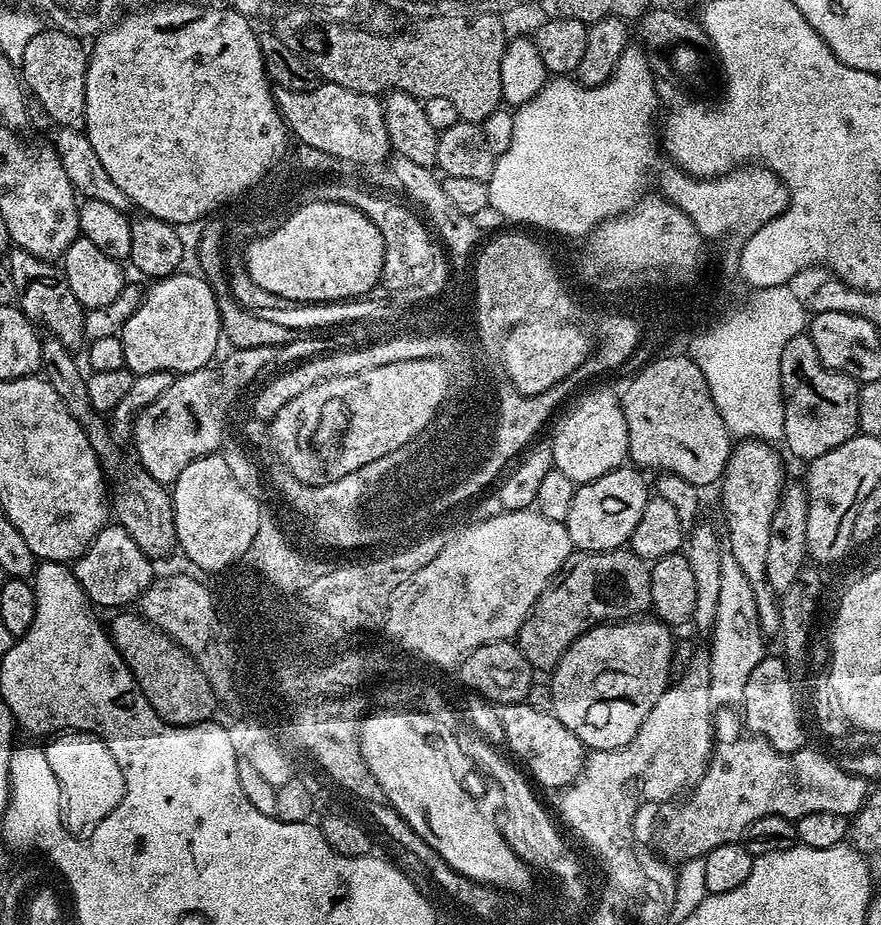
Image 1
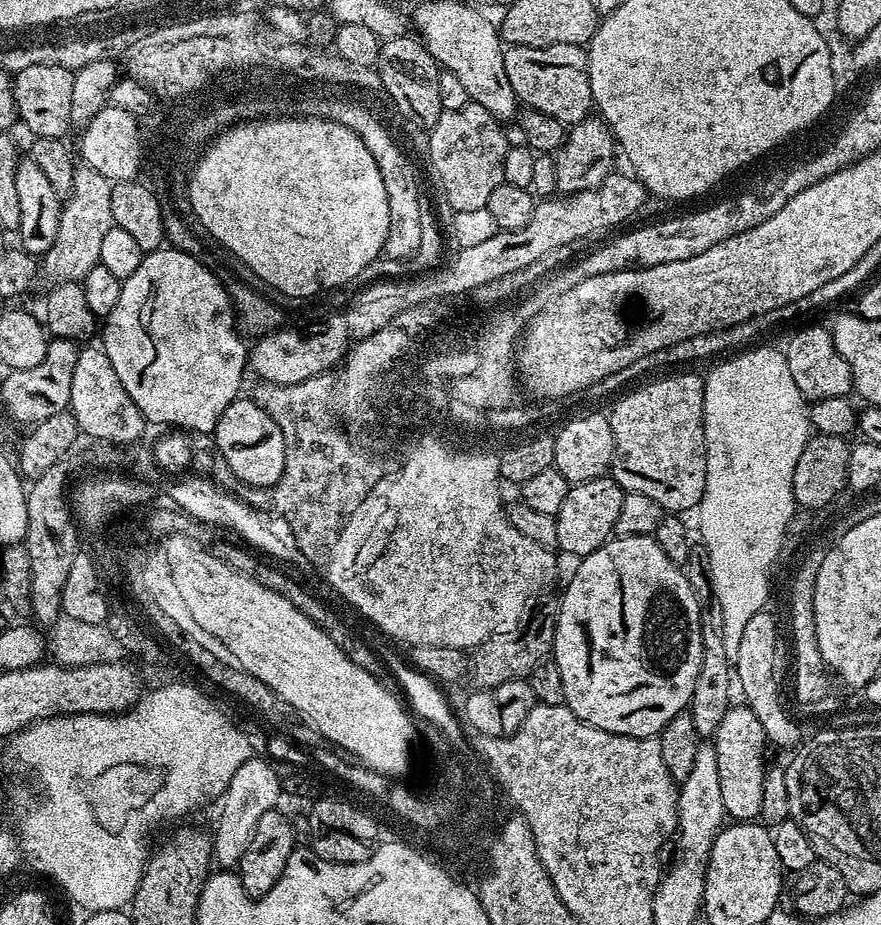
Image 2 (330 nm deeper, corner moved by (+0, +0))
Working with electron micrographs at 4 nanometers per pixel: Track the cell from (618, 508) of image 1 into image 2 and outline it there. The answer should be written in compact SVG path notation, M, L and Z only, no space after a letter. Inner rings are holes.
M608 474L571 485L566 494L566 502L562 502L562 510L558 510L555 516L559 551L569 552L575 558L583 558L602 547L615 533L624 493L619 482Z

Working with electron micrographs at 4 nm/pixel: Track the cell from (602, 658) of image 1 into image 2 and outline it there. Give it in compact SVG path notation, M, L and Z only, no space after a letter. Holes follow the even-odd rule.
M655 535L651 536L616 536L609 538L605 544L598 550L594 550L588 556L583 557L579 561L580 564L576 568L576 573L572 576L572 581L568 584L568 589L564 592L564 597L558 600L558 611L556 613L556 633L554 634L554 642L552 643L551 659L556 661L558 670L562 673L562 686L564 690L564 703L568 705L568 709L576 715L583 724L594 726L598 730L606 730L610 734L618 734L619 736L633 736L639 740L647 740L649 738L659 737L663 728L667 726L679 712L685 711L691 705L692 695L694 694L694 684L698 682L698 672L702 670L702 660L704 658L704 650L702 648L702 622L700 621L700 603L698 598L694 598L694 590L690 590L690 582L686 582L686 574L681 565L670 562L670 558L666 558L666 554L662 554L662 546L658 546Z

